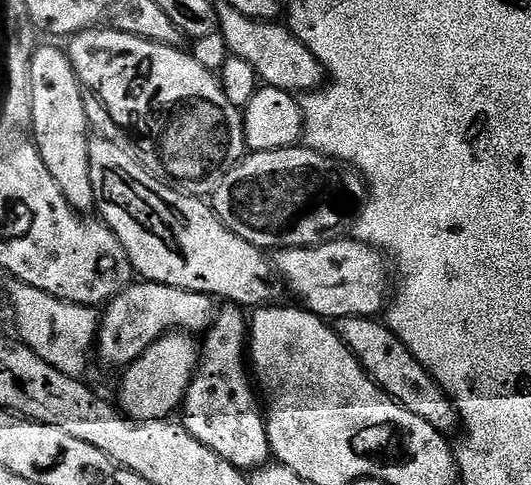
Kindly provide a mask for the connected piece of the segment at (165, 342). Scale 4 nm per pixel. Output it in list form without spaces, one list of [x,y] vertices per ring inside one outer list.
[[[167,333],[152,344],[135,363],[121,372],[122,388],[118,391],[117,406],[128,419],[145,421],[147,419],[169,420],[170,415],[179,410],[186,400],[186,391],[194,380],[200,362],[200,351],[186,333]]]

